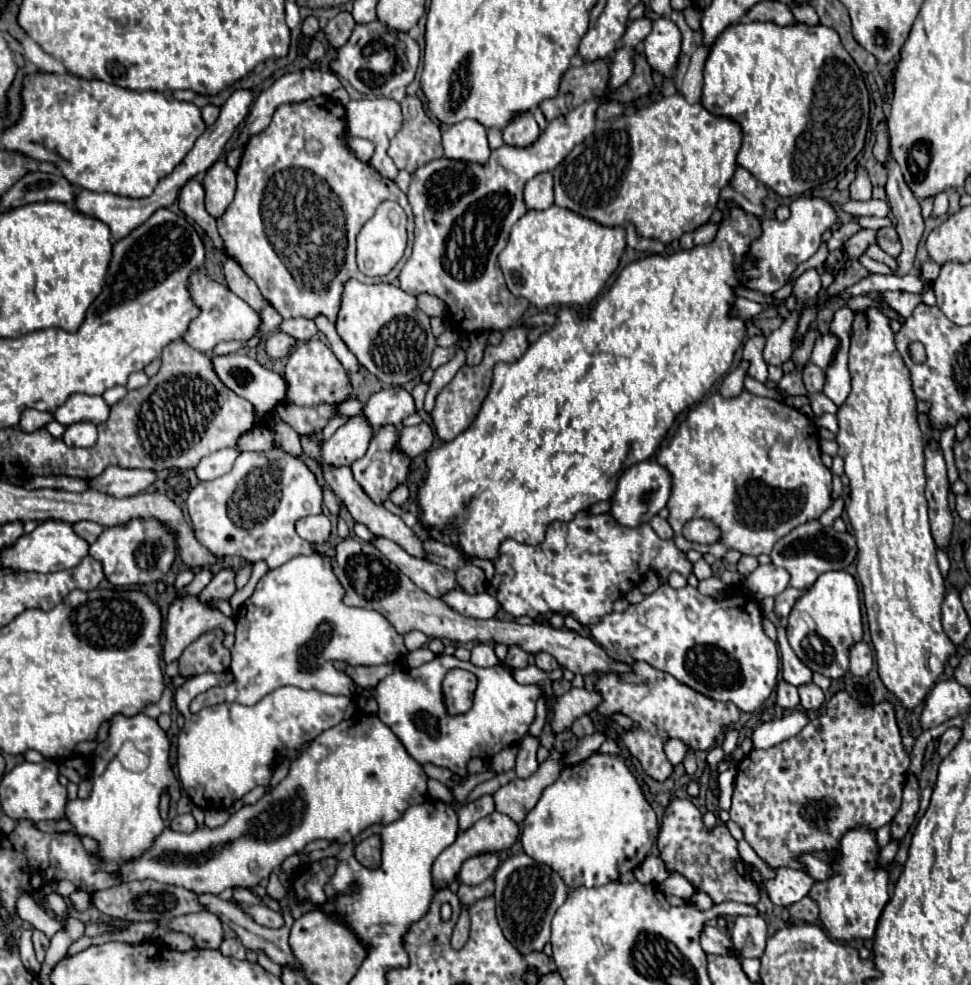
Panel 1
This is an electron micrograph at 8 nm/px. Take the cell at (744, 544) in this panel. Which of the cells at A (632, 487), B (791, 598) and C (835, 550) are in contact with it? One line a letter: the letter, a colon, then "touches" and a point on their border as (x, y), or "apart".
A: touches (669, 478)
B: apart
C: touches (790, 531)

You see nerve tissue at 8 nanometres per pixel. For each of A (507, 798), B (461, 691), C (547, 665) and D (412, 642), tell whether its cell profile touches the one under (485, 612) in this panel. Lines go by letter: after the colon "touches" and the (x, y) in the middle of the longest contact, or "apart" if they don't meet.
A: apart
B: apart
C: apart
D: apart

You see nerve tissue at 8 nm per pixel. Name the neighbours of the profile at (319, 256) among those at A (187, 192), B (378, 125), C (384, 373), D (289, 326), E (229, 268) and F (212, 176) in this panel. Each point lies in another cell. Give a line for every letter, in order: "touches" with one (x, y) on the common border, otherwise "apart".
A: touches (219, 235)
B: touches (379, 172)
C: touches (343, 290)
D: touches (299, 317)
E: touches (249, 277)
F: touches (233, 198)

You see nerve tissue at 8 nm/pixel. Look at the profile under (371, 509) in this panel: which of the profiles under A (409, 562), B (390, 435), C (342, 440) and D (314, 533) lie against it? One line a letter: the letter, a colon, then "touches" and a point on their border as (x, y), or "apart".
A: touches (401, 548)
B: touches (362, 488)
C: touches (336, 466)
D: apart

